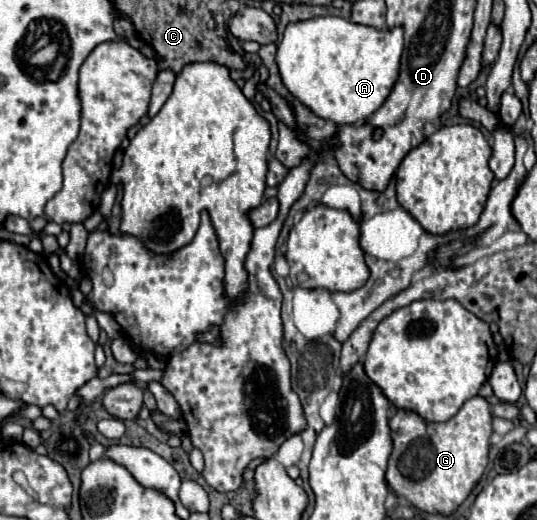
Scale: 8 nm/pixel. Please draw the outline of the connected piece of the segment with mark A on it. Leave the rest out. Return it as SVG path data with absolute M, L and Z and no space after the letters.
M339 16L291 22L277 46L277 66L287 90L317 116L335 124L367 120L391 94L399 78L403 28L379 30Z

